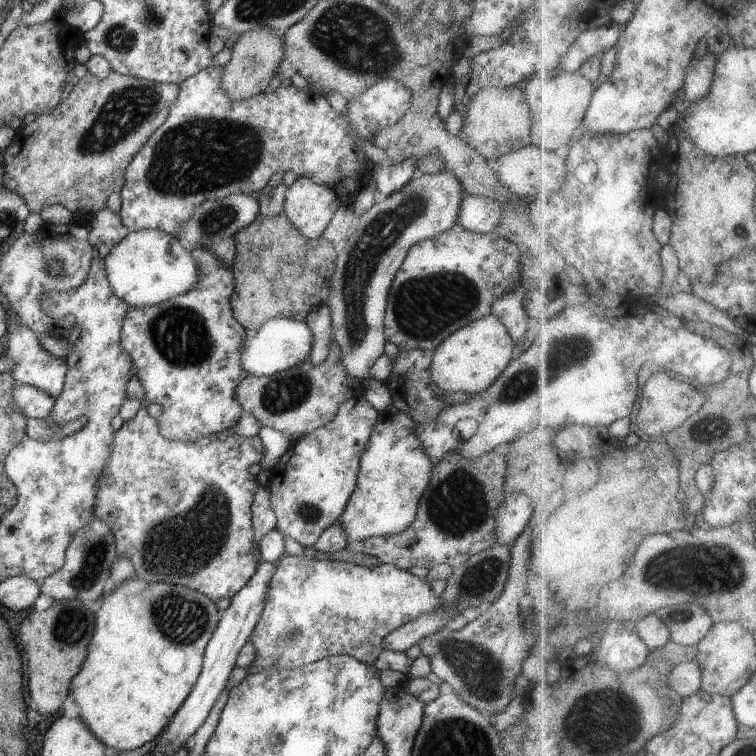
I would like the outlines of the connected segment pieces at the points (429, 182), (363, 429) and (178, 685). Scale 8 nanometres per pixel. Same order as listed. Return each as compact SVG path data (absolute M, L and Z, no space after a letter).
M448 170L433 175L417 174L400 191L388 195L386 199L375 201L357 220L354 232L338 246L335 271L330 277L330 292L326 304L331 312L332 340L341 348L342 364L352 378L366 381L370 377L368 372L374 362L385 353L387 338L384 329L388 293L409 248L421 240L441 235L456 225L463 191L460 181Z
M363 396L347 400L328 424L291 443L274 468L269 470L267 486L270 487L271 507L277 516L276 529L282 536L292 537L304 548L312 547L324 530L337 522L356 488L359 460L378 418L379 412Z
M138 578L127 580L124 584L117 586L108 596L102 596L102 606L95 614L95 631L91 636L91 642L88 645L87 657L82 663L80 672L72 679L70 690L74 694L76 704L80 707L80 718L86 723L88 729L93 735L106 746L112 746L117 751L136 750L146 742L153 741L168 726L168 722L172 720L172 716L177 713L181 704L188 698L190 691L203 667L203 658L206 645L212 638L214 630L216 630L220 618L217 604L204 596L201 592L184 588L181 586L168 586L168 584L146 584Z

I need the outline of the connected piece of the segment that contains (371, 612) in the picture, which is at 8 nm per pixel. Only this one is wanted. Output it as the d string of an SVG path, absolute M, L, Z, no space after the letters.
M284 554L276 564L265 607L249 638L256 654L246 668L248 675L274 665L281 669L299 669L332 655L350 655L364 664L373 665L383 651L385 638L393 630L421 614L443 607L441 596L434 594L426 581L390 563L365 567L344 561Z

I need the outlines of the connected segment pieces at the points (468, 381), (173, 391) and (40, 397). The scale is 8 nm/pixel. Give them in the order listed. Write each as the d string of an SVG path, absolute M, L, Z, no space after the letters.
M490 313L459 328L433 350L431 380L444 392L468 392L477 395L502 374L517 352L508 329L496 315Z
M191 246L191 253L201 272L194 288L151 307L129 306L119 344L138 368L137 375L145 390L144 398L162 408L162 414L158 416L162 436L173 441L194 440L233 428L244 413L235 388L249 375L241 363L248 331L234 318L231 307L235 287L233 270L203 247Z
M16 382L12 398L26 418L49 419L55 398L37 386Z

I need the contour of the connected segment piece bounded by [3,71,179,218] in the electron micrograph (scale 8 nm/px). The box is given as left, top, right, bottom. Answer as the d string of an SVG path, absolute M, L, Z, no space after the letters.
M116 71L103 79L88 73L76 82L64 102L59 102L50 112L38 115L18 132L20 141L11 142L3 150L3 186L19 194L30 212L40 212L40 206L60 204L74 216L94 216L106 208L112 192L121 192L127 166L154 131L164 124L178 93L177 84L157 83Z

